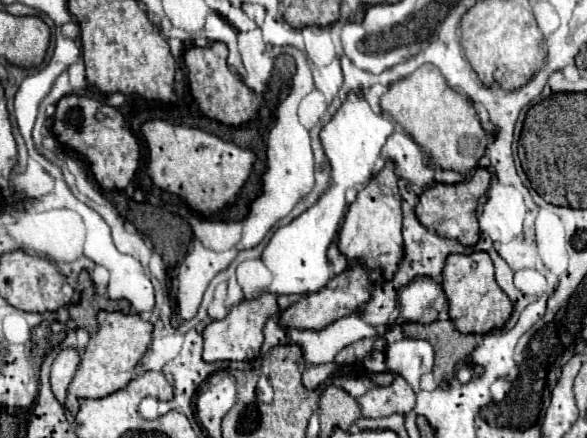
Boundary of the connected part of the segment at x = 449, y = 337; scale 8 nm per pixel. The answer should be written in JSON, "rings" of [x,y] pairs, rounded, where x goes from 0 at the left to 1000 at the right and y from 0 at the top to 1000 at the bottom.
{"rings":[[[743,731],[729,744],[692,735],[685,740],[688,767],[702,772],[702,749],[712,749],[712,763],[705,753],[705,767],[726,772],[743,804],[739,858],[746,872],[760,872],[773,854],[777,831],[814,790],[814,772],[807,763],[784,763],[767,731]]]}

